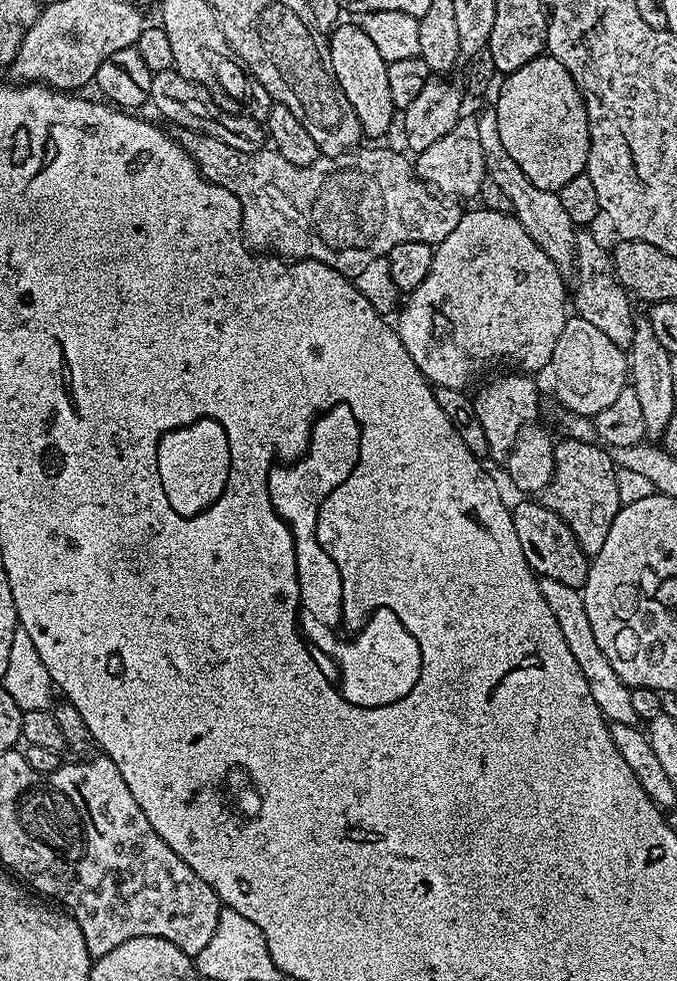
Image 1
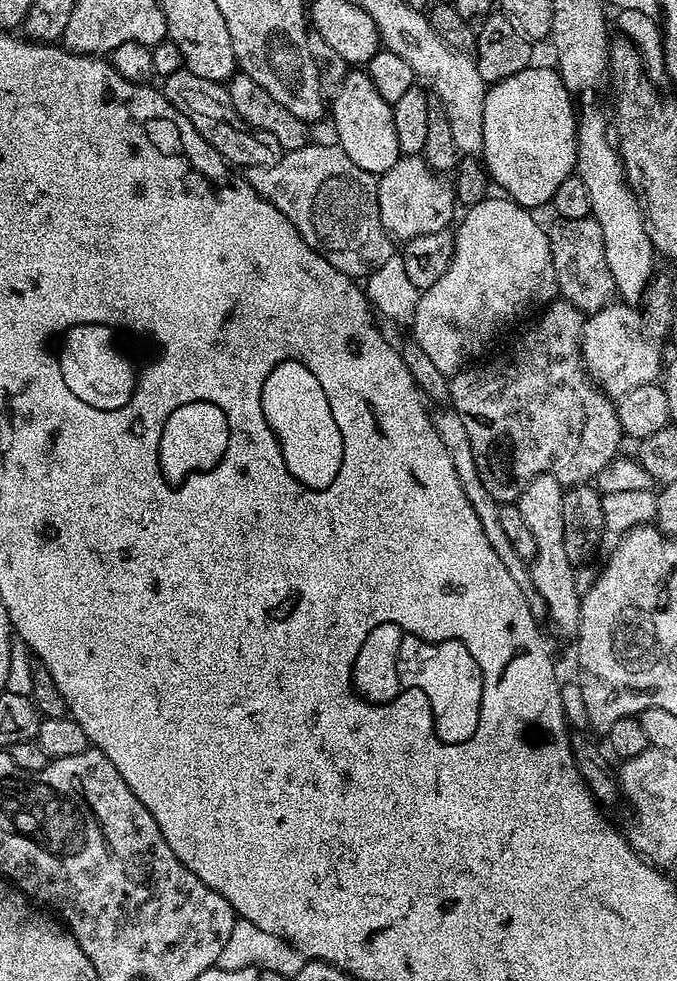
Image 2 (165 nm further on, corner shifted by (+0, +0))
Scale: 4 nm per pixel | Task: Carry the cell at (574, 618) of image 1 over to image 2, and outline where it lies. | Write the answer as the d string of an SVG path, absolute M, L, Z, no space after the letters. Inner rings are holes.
M440 410L433 415L432 421L438 430L438 436L442 438L442 446L446 446L446 454L450 454L450 462L454 462L454 470L458 473L458 480L462 482L462 490L466 498L470 498L470 506L474 506L474 514L478 514L478 522L482 522L482 530L486 530L486 538L489 539L490 546L494 546L494 554L502 558L502 566L506 566L506 570L510 570L510 578L518 582L522 594L528 599L530 610L537 614L543 613L544 599L536 593L529 565L522 558L518 558L518 550L514 550L514 546L510 546L510 538L506 538L506 530L502 527L500 513L502 505L494 498L490 498L486 486L482 486L482 478L478 478L474 450L470 450L470 437L466 434L466 426L462 426L462 418L458 418L458 414L451 410Z

